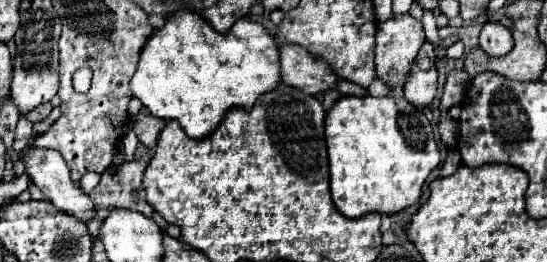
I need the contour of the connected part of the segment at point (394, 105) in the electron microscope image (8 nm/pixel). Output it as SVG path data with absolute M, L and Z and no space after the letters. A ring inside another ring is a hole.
M387 95L387 97L341 97L329 109L325 117L325 143L329 155L329 173L331 173L331 195L335 207L351 219L357 219L365 213L397 213L421 197L421 187L427 175L439 165L439 149L433 139L433 129L421 109L413 107L413 113L407 113L407 103Z

